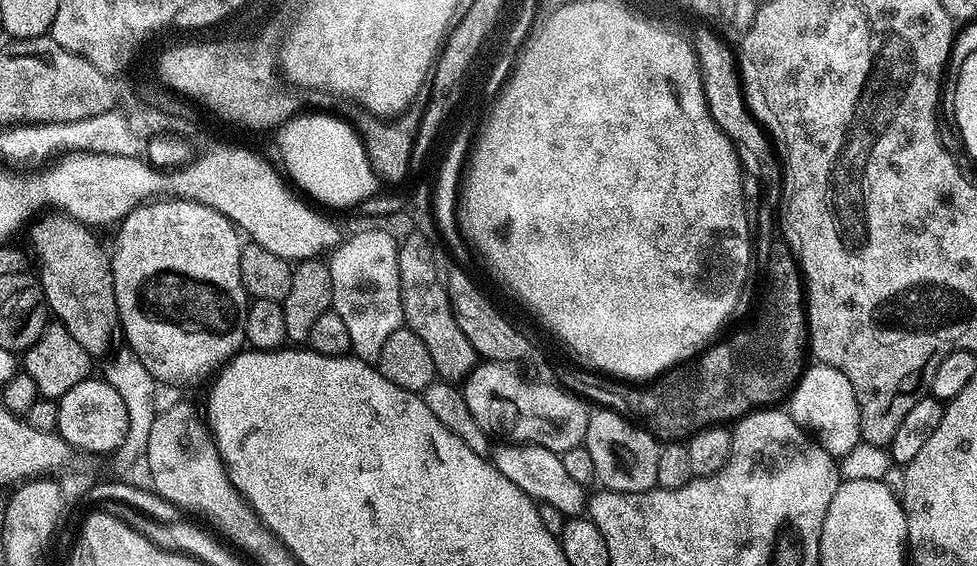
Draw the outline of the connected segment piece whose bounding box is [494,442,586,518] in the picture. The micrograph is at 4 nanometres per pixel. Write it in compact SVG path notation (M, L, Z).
M504 442L499 445L496 456L494 452L494 463L498 471L518 490L526 493L531 500L535 500L537 505L549 504L560 510L565 518L576 518L585 511L586 508L586 488L585 485L572 481L569 472L563 468L557 453L546 450L537 444L514 444Z

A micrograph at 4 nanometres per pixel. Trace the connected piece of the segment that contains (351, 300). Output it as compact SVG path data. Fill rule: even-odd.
M380 226L369 232L356 232L349 240L341 239L327 261L332 279L332 308L342 318L350 334L352 352L360 360L375 362L382 354L386 338L404 324L395 238Z

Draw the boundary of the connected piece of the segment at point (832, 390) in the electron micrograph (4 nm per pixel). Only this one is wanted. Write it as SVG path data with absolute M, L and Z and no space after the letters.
M819 362L813 365L813 368L811 365L801 375L800 381L792 389L786 408L792 421L811 433L830 455L843 458L862 442L860 407L856 401L854 386L850 386L846 374L842 374L837 368Z

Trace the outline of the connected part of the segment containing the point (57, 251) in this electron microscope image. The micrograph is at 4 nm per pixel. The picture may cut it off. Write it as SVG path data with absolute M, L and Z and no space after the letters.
M52 210L47 214L49 216L42 217L36 225L31 225L32 248L36 251L36 264L40 267L38 279L40 289L44 292L44 302L49 313L78 341L82 350L86 350L93 358L103 357L113 347L112 331L115 333L118 328L109 253L100 249L100 240L92 233L95 231L89 225L81 224L72 216L65 216L60 210Z

